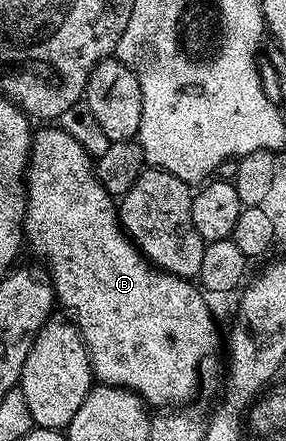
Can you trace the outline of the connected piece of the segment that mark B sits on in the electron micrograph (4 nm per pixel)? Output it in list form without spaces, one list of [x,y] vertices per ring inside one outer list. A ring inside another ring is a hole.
[[[43,127],[40,133],[38,130],[34,134],[31,142],[31,159],[27,162],[27,210],[23,216],[23,236],[26,248],[28,250],[31,248],[47,264],[45,269],[49,274],[51,286],[55,289],[58,308],[60,310],[63,308],[68,313],[64,314],[78,327],[79,333],[83,337],[87,354],[91,360],[94,380],[104,385],[115,385],[118,389],[128,389],[131,393],[138,393],[148,406],[156,405],[154,408],[159,411],[166,410],[168,407],[186,406],[190,402],[187,400],[195,393],[195,372],[202,367],[206,357],[213,356],[219,349],[219,329],[215,326],[215,317],[211,314],[210,307],[207,306],[206,299],[208,300],[208,298],[190,280],[174,277],[171,273],[156,269],[136,249],[134,241],[128,238],[127,234],[123,232],[123,226],[119,224],[116,202],[99,181],[92,156],[87,153],[81,143],[77,143],[76,139],[73,139],[60,127]]]

